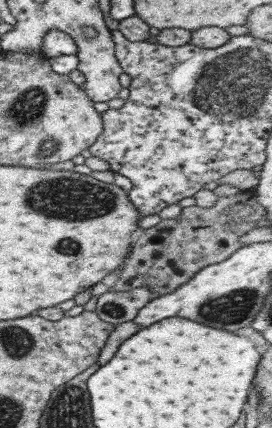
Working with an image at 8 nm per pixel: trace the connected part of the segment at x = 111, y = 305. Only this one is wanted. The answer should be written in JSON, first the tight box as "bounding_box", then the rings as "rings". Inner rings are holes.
{"bounding_box":[94,287,152,324],"rings":[[[136,287],[127,291],[106,291],[96,298],[94,313],[102,321],[120,324],[133,320],[136,312],[152,298],[150,287]]]}

